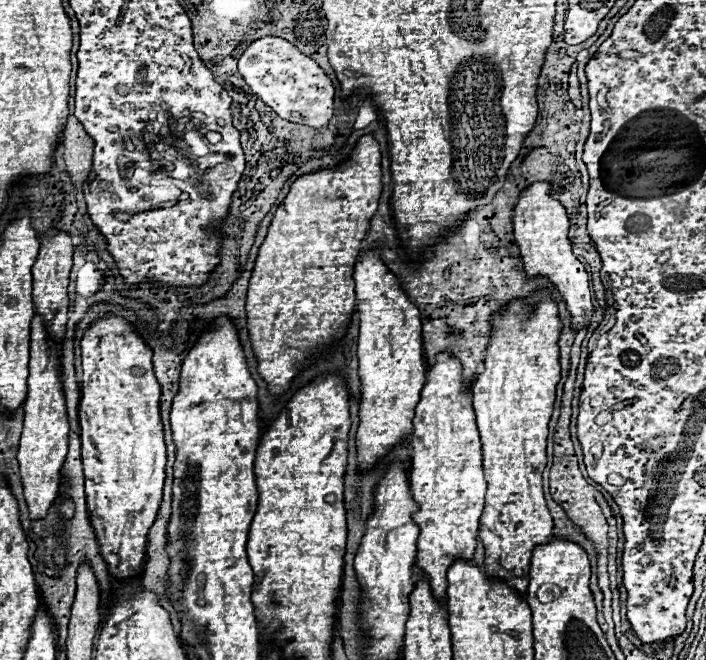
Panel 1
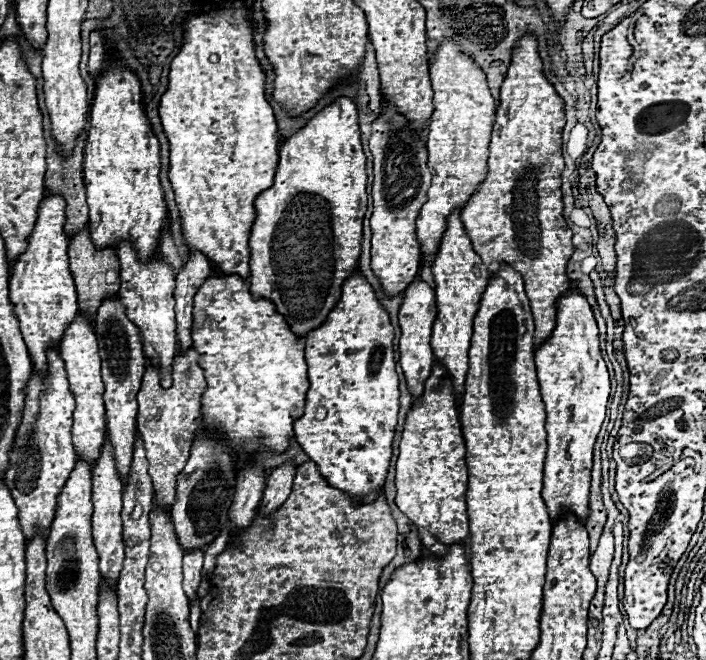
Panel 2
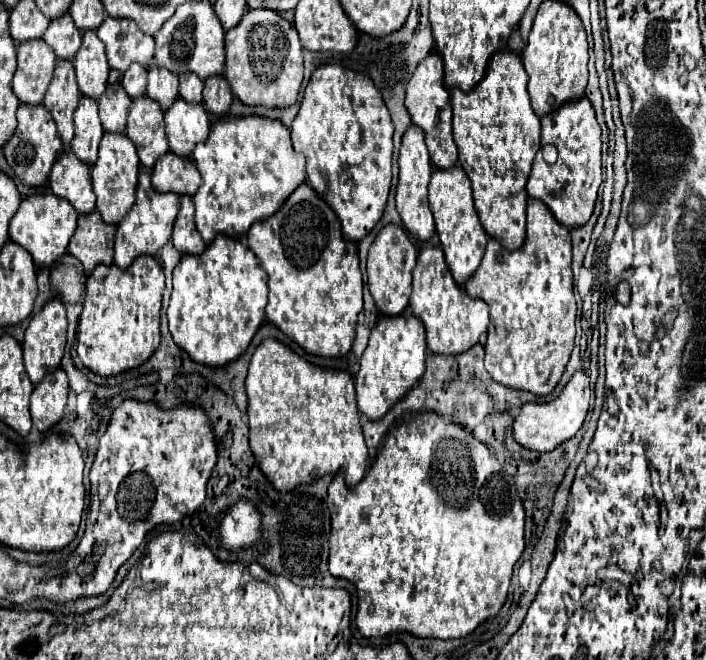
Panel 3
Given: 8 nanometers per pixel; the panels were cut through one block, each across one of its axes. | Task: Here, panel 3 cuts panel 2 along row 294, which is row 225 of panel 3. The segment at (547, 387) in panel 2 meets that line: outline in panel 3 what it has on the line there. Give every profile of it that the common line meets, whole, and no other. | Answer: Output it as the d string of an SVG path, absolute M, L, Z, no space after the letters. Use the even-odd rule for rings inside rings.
M588 98L578 102L568 102L546 114L542 120L542 146L554 144L558 148L556 164L548 164L542 158L542 152L536 154L532 164L532 174L528 178L528 196L544 202L554 218L566 228L580 228L592 216L598 186L602 182L600 172L600 126L596 122L592 104Z

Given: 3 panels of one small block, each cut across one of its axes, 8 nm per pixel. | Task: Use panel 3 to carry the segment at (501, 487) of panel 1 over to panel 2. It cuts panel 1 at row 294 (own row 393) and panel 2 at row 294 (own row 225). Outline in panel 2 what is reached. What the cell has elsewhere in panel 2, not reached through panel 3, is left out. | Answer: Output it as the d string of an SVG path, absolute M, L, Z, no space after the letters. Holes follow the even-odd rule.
M522 36L500 88L500 106L496 110L488 172L480 190L476 190L462 208L464 228L474 250L488 266L490 274L498 272L500 262L510 264L522 274L526 294L530 298L538 346L556 324L556 298L570 288L566 264L574 252L572 230L564 220L564 204L560 192L562 128L566 124L564 100L548 82L538 56L534 36Z

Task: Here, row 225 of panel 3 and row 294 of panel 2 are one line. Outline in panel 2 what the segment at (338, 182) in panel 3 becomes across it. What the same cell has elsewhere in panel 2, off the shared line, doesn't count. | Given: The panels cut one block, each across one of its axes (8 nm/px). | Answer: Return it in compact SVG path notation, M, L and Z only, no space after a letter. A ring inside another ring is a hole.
M354 272L346 280L346 284L342 286L342 296L324 320L324 324L306 334L310 388L306 392L304 414L294 420L294 436L302 450L310 456L310 460L318 464L322 476L326 476L326 480L334 484L334 488L354 492L354 496L366 496L366 500L374 500L374 488L382 488L392 458L392 440L400 408L392 340L394 328L390 324L390 316L376 298L374 288L360 272ZM320 406L328 410L328 416L324 420L316 420L316 410Z

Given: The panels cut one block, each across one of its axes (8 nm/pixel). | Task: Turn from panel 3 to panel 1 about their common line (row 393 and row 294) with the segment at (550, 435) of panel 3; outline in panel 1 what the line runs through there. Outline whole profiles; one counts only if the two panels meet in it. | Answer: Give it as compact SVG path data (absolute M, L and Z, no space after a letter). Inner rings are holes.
M534 182L520 192L518 202L514 206L514 238L520 248L526 274L544 274L552 280L552 284L556 284L572 314L572 328L580 330L582 326L590 324L594 312L590 276L586 274L584 264L580 264L572 254L572 244L568 240L570 218L566 214L566 208L558 200L554 200L550 192L552 184L548 182Z

